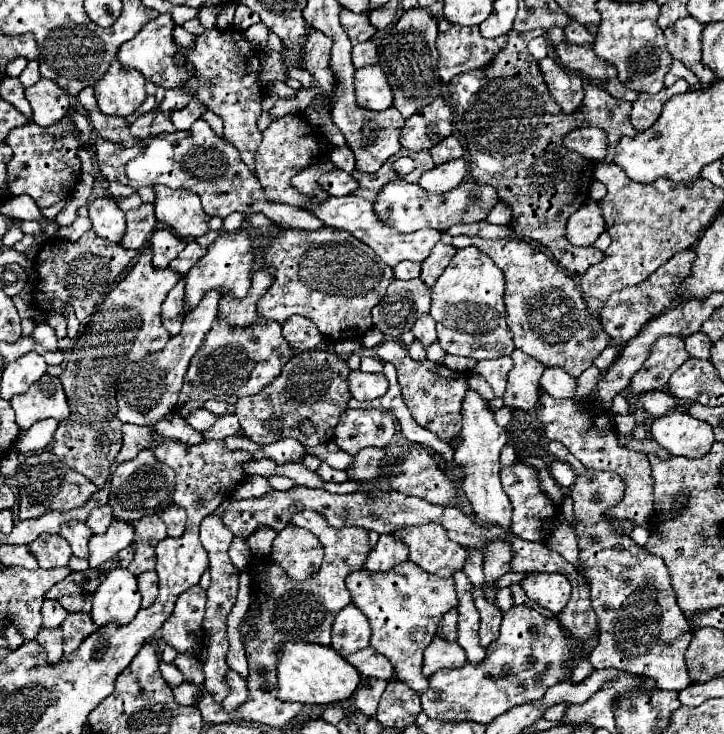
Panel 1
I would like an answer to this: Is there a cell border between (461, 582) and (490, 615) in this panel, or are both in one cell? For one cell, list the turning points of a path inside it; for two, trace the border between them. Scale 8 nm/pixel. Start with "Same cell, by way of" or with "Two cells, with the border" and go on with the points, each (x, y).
Two cells, with the border (473, 588), (472, 595), (475, 601), (476, 609), (479, 611), (480, 614), (480, 643), (481, 646), (483, 646), (483, 648), (486, 649)

